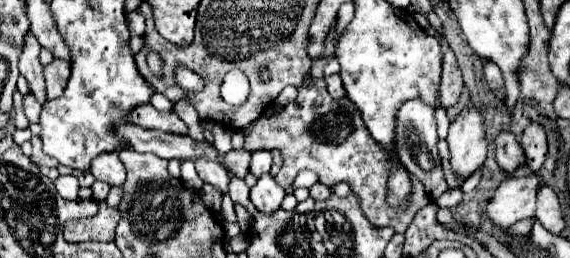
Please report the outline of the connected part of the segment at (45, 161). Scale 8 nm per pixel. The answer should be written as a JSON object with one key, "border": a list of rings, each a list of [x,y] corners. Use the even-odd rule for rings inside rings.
{"border":[[[31,137],[31,143],[33,143],[33,161],[37,163],[37,165],[47,165],[47,167],[57,167],[59,163],[55,161],[55,159],[51,159],[49,155],[45,155],[43,153],[43,149],[41,149],[41,139],[39,137]]]}

